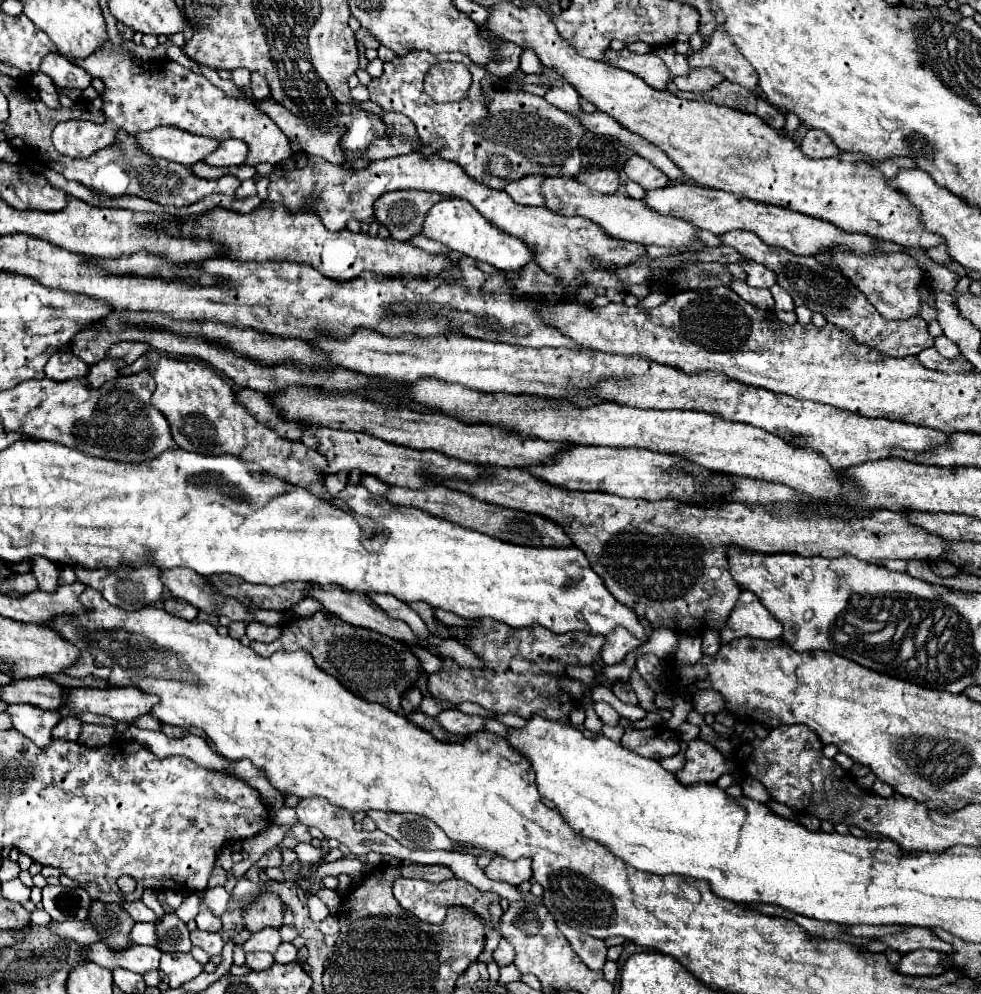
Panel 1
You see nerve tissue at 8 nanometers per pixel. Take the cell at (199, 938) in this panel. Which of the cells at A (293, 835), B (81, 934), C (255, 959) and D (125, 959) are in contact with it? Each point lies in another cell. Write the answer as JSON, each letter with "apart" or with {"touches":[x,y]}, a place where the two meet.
{"A":"apart","B":"apart","C":"apart","D":"apart"}

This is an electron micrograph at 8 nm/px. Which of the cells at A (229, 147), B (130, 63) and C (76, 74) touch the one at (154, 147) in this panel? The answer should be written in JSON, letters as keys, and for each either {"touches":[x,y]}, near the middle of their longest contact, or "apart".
{"A":{"touches":[212,152]},"B":{"touches":[182,129]},"C":"apart"}

